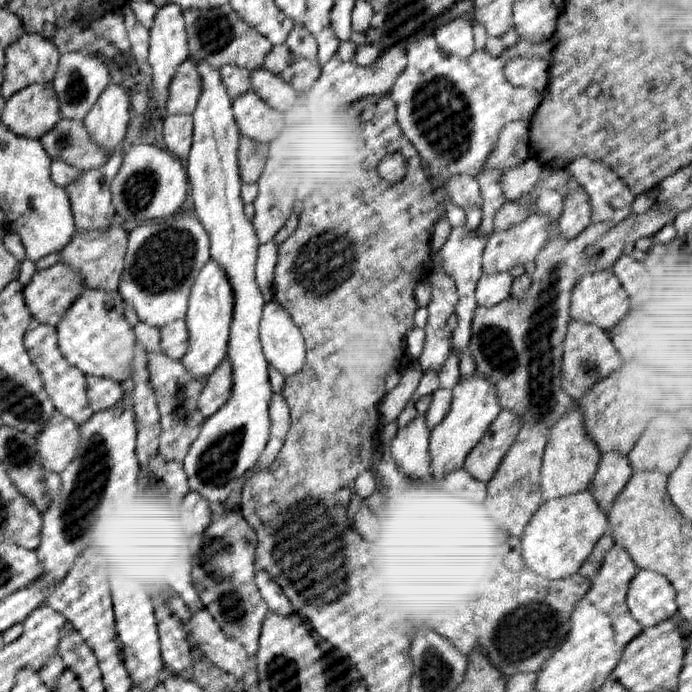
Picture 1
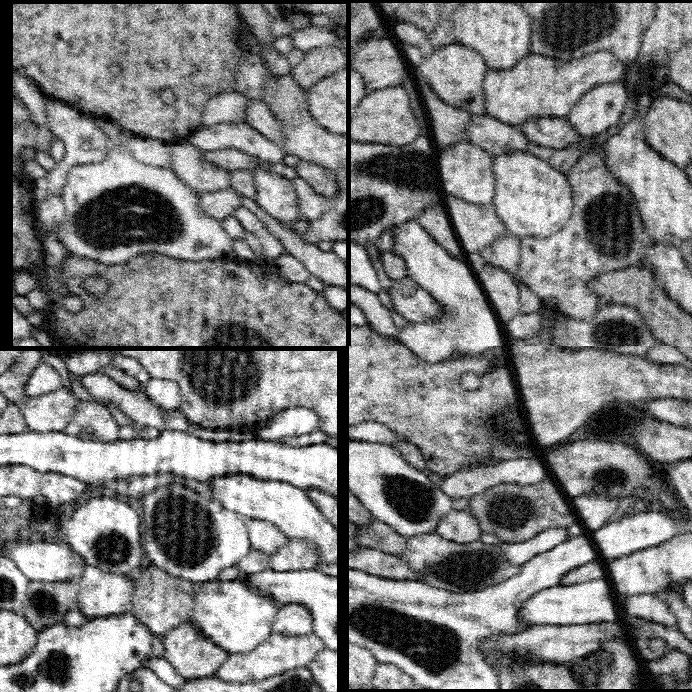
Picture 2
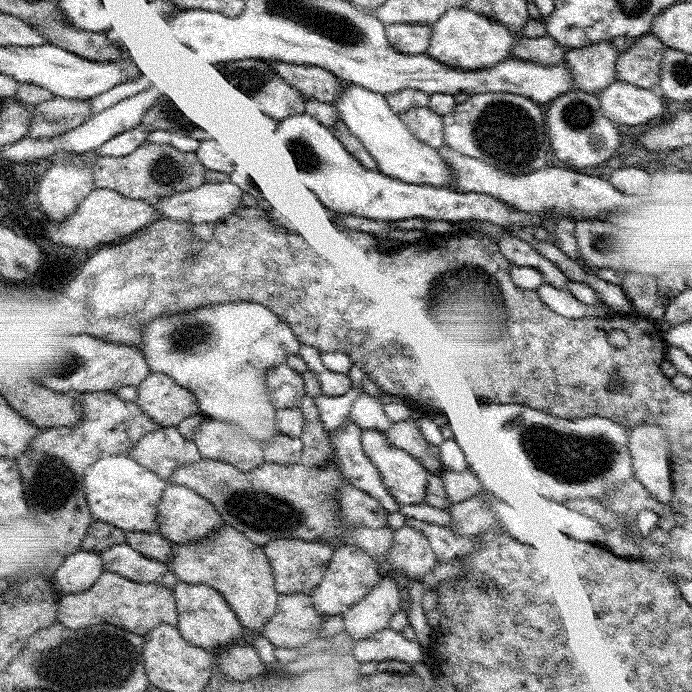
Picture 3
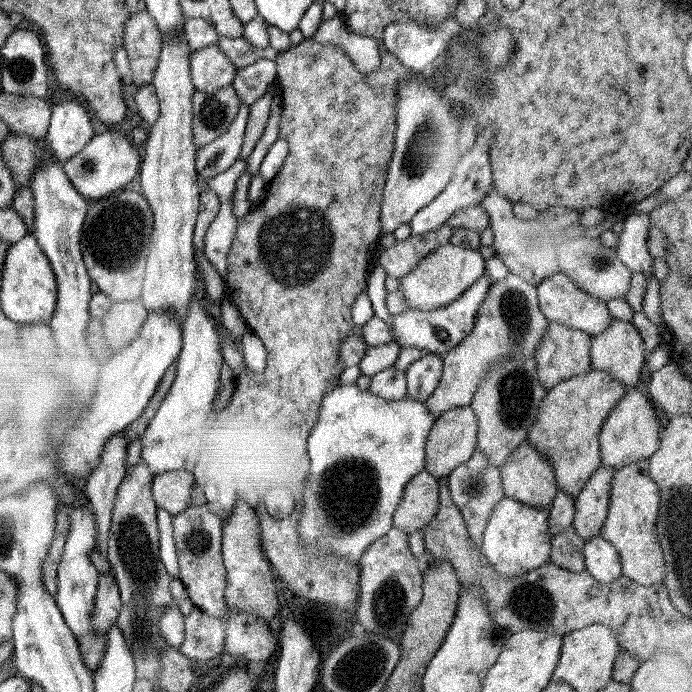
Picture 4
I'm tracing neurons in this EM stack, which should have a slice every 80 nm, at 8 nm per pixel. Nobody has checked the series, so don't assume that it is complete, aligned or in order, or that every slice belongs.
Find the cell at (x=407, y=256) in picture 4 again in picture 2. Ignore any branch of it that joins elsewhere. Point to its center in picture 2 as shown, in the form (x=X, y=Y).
(x=374, y=186)

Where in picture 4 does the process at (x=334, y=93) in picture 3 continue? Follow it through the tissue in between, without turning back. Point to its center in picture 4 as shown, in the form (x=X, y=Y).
(x=102, y=487)

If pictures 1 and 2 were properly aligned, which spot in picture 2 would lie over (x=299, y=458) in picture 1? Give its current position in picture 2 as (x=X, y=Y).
(x=420, y=415)

